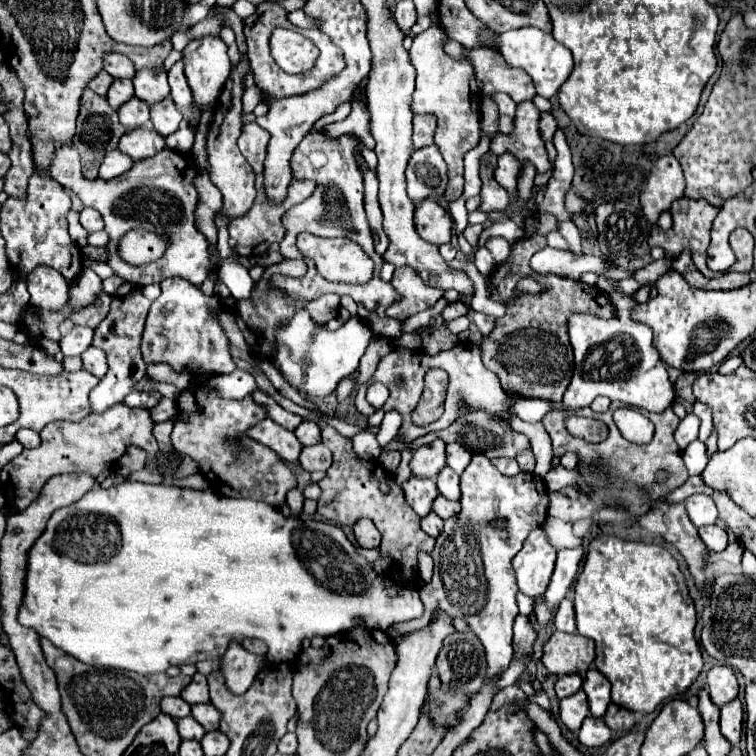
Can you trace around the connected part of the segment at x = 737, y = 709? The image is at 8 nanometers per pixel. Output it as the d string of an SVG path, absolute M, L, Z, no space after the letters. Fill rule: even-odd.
M735 698L733 702L721 708L721 732L733 746L737 746L741 738L741 728L743 728L743 708L741 702Z

